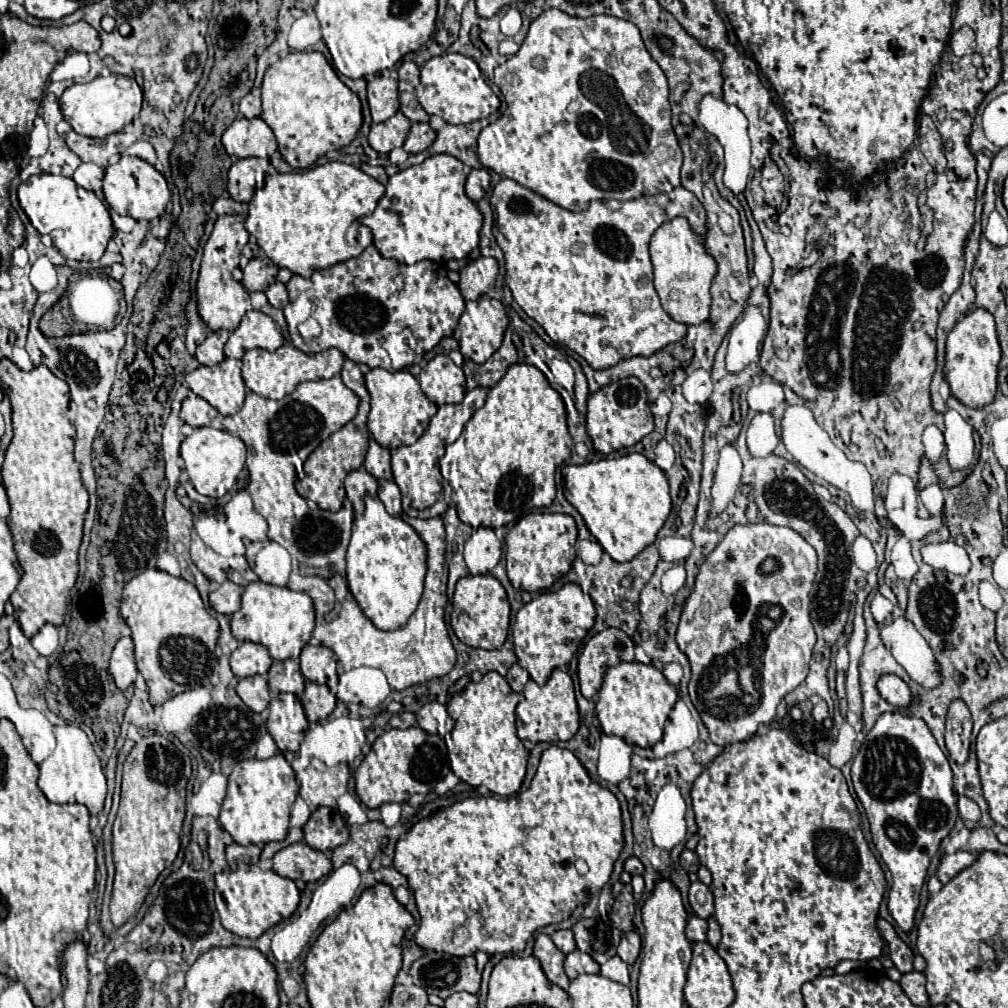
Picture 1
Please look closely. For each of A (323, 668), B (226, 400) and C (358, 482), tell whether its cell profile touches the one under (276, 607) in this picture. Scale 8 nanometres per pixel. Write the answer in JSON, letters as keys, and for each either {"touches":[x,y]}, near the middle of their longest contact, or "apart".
{"A":{"touches":[301,650]},"B":"apart","C":"apart"}

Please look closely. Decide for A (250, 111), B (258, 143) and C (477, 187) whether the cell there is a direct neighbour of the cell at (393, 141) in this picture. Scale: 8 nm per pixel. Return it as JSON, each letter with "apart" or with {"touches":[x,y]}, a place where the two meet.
{"A":"apart","B":"apart","C":"apart"}

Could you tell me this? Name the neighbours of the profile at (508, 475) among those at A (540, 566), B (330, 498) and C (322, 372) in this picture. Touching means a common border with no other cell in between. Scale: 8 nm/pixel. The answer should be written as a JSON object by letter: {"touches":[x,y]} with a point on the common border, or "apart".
{"A":{"touches":[522,517]},"B":"apart","C":"apart"}

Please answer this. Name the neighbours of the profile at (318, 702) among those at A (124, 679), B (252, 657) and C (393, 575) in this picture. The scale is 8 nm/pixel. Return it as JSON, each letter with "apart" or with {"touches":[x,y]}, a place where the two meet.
{"A":"apart","B":"apart","C":"apart"}

